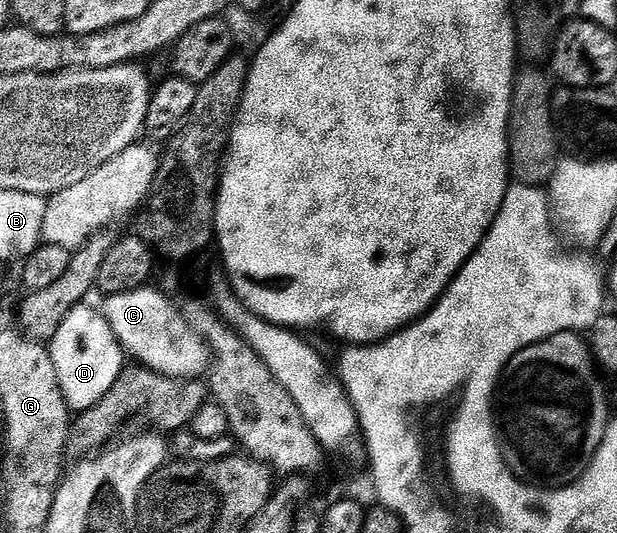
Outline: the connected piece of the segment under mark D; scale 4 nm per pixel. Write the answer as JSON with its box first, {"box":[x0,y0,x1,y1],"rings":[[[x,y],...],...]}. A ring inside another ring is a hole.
{"box":[48,303,125,413],"rings":[[[87,303],[75,306],[69,314],[62,319],[57,333],[49,341],[48,351],[51,360],[54,363],[54,372],[57,373],[58,385],[66,399],[67,406],[70,410],[77,413],[87,411],[93,405],[105,397],[105,393],[113,387],[117,377],[124,368],[125,355],[119,342],[110,329],[109,324],[96,310],[91,311]]]}

